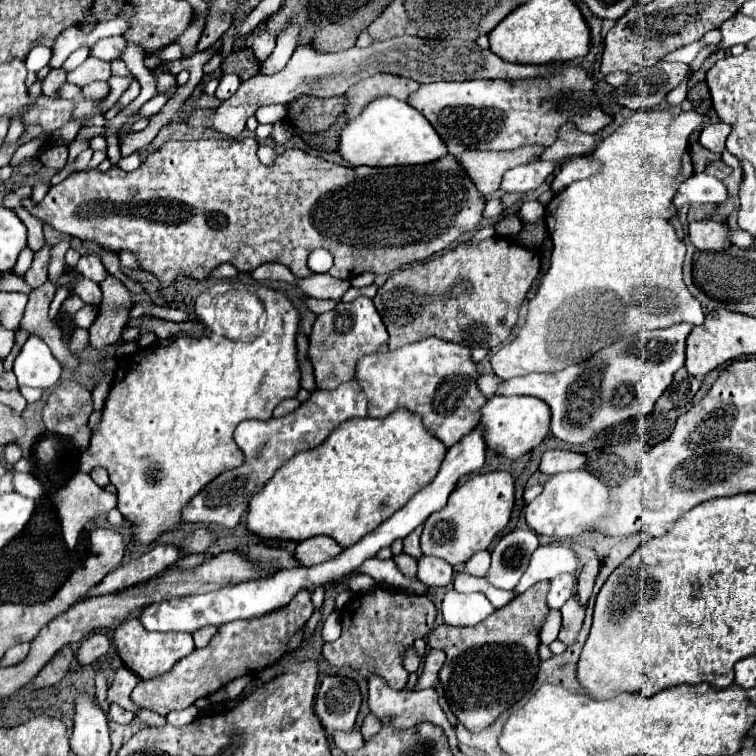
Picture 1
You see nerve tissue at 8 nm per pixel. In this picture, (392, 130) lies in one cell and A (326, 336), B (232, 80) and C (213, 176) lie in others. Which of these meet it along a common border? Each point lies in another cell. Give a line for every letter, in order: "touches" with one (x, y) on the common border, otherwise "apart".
A: apart
B: apart
C: touches (399, 165)

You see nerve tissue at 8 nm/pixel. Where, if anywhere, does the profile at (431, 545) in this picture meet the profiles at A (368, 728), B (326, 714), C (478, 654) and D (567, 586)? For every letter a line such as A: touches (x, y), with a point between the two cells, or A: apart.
A: apart
B: apart
C: apart
D: apart

